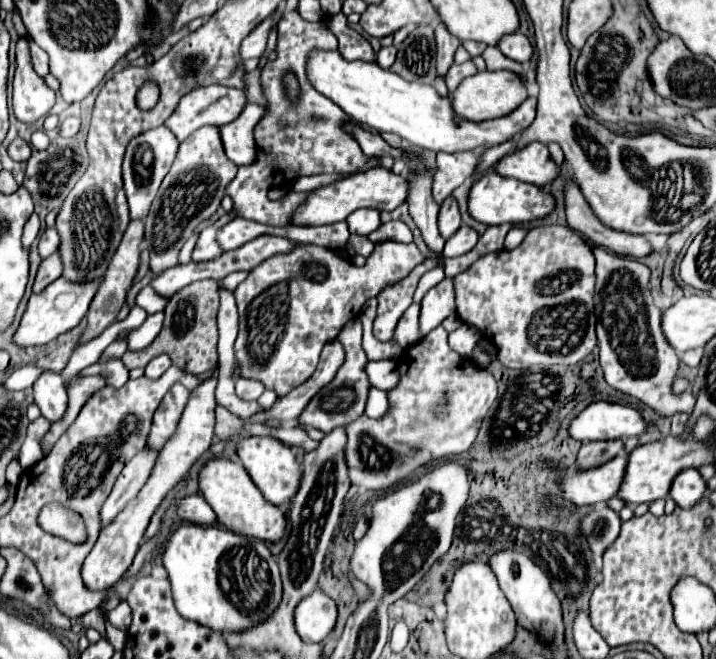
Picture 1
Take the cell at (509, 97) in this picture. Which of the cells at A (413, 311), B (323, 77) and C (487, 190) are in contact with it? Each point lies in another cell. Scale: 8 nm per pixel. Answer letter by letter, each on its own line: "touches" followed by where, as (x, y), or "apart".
A: apart
B: touches (481, 120)
C: apart

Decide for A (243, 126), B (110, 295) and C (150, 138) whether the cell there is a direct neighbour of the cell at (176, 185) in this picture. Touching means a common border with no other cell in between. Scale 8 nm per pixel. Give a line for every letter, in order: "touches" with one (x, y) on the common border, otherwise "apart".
A: touches (223, 149)
B: touches (143, 232)
C: touches (161, 182)

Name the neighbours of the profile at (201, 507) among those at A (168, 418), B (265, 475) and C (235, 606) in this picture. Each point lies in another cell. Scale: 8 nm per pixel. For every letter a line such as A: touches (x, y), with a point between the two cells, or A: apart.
A: apart
B: apart
C: touches (200, 524)

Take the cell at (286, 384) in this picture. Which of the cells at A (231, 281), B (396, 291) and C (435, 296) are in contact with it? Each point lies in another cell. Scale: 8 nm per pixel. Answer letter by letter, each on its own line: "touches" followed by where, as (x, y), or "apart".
A: touches (241, 282)
B: touches (400, 278)
C: apart

